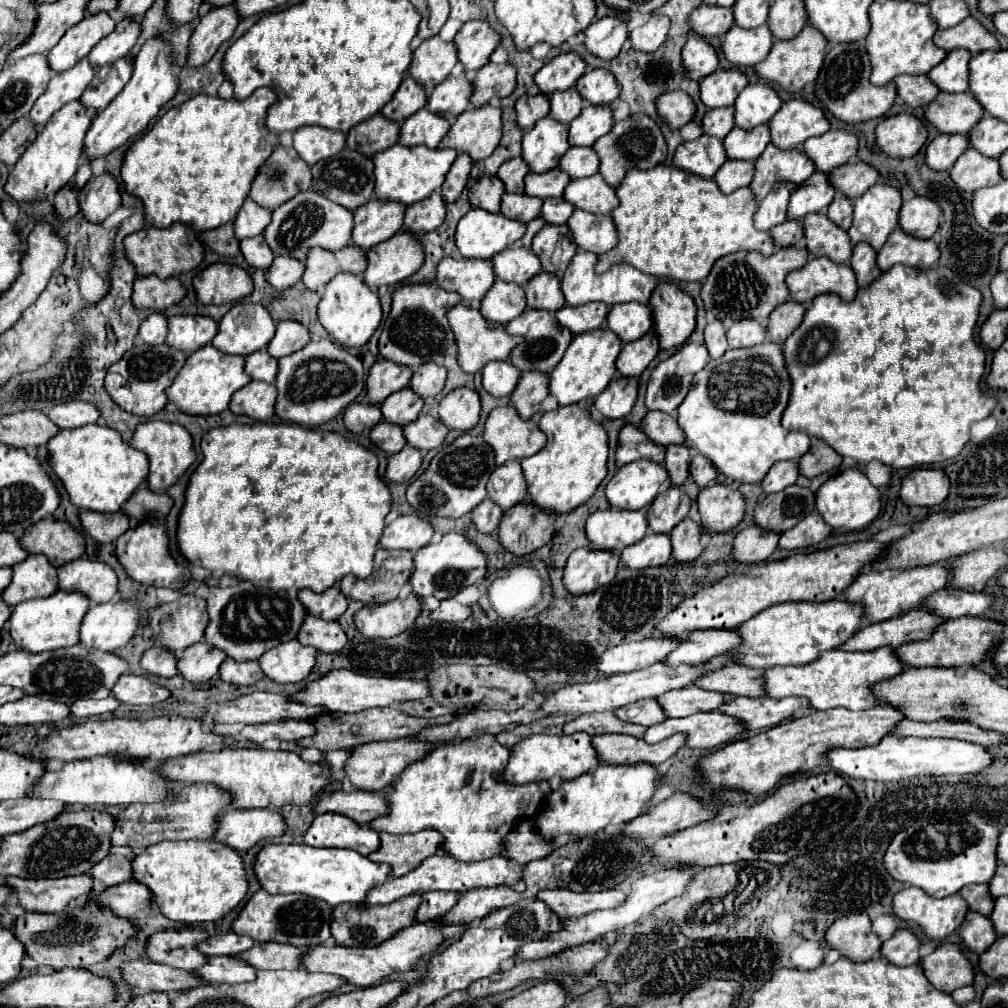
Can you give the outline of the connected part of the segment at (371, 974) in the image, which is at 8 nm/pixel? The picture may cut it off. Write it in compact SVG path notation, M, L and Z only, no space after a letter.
M435 921L415 923L415 925L399 931L395 937L383 941L377 947L341 947L341 945L311 947L309 951L305 951L301 967L307 971L321 971L321 973L337 975L337 977L341 977L347 983L353 983L357 987L371 987L371 985L381 983L381 979L391 975L391 973L411 971L417 965L419 957L433 953L441 943L443 943L441 927Z

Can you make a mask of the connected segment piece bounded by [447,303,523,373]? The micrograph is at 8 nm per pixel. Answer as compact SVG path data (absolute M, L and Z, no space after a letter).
M463 303L455 305L453 309L449 309L447 313L451 329L455 333L457 339L457 347L459 347L459 365L465 373L477 373L479 369L483 369L483 365L487 365L487 361L495 361L495 359L507 359L511 355L511 349L515 349L515 345L519 345L519 341L523 341L521 337L513 337L507 335L503 325L487 321L481 317L479 309L467 307Z

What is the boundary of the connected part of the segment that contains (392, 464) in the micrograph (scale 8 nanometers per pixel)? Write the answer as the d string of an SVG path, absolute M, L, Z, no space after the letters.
M405 447L401 449L399 453L391 455L389 457L389 463L387 463L387 473L385 477L389 481L409 481L421 467L421 461L423 461L423 451L421 449L415 449L415 447Z

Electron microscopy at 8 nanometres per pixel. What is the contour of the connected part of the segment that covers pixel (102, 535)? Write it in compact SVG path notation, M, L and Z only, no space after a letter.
M81 511L81 525L99 543L115 543L131 527L131 519L123 513L95 513Z

